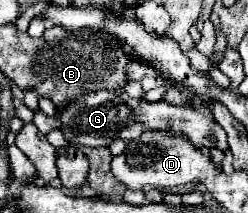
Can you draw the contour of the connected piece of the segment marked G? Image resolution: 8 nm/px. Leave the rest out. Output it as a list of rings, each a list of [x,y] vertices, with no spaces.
[[[87,93],[77,103],[71,103],[67,111],[57,113],[57,119],[63,123],[63,135],[71,145],[87,145],[87,147],[109,147],[111,141],[117,137],[123,141],[139,139],[143,131],[159,129],[159,125],[165,125],[165,129],[171,129],[177,137],[187,137],[197,149],[211,151],[213,147],[227,151],[227,135],[223,127],[219,127],[211,113],[199,113],[189,105],[169,105],[167,101],[135,101],[127,93]]]

